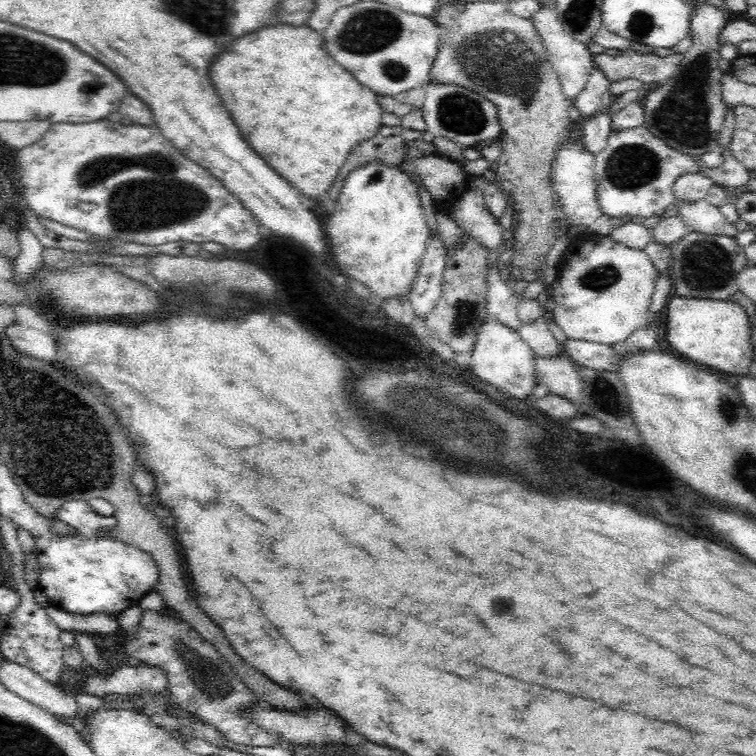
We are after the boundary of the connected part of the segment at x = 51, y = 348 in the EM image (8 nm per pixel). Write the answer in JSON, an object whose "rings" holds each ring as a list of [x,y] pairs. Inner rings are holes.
{"rings":[[[12,324],[6,328],[5,333],[9,344],[12,344],[14,350],[18,350],[20,354],[26,354],[30,358],[44,360],[44,362],[56,360],[58,348],[52,332],[42,332],[34,328],[24,328],[20,324]]]}

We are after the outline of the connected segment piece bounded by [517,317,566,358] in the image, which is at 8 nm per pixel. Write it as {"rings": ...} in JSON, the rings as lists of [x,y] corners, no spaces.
{"rings":[[[542,317],[534,323],[523,323],[517,330],[519,335],[528,343],[535,356],[552,358],[566,355],[561,343],[549,330]]]}

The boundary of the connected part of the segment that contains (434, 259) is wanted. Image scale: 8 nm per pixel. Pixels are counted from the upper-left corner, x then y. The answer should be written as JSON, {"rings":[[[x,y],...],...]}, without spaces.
{"rings":[[[429,234],[418,276],[408,298],[418,317],[427,317],[442,296],[448,250],[436,234]]]}

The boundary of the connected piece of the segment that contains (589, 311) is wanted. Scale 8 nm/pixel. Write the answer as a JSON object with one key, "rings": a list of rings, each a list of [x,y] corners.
{"rings":[[[610,235],[590,236],[588,240],[572,245],[566,250],[558,267],[557,278],[551,285],[554,300],[553,321],[572,340],[587,340],[614,346],[625,340],[638,328],[647,325],[652,293],[660,273],[645,250],[628,248]]]}

